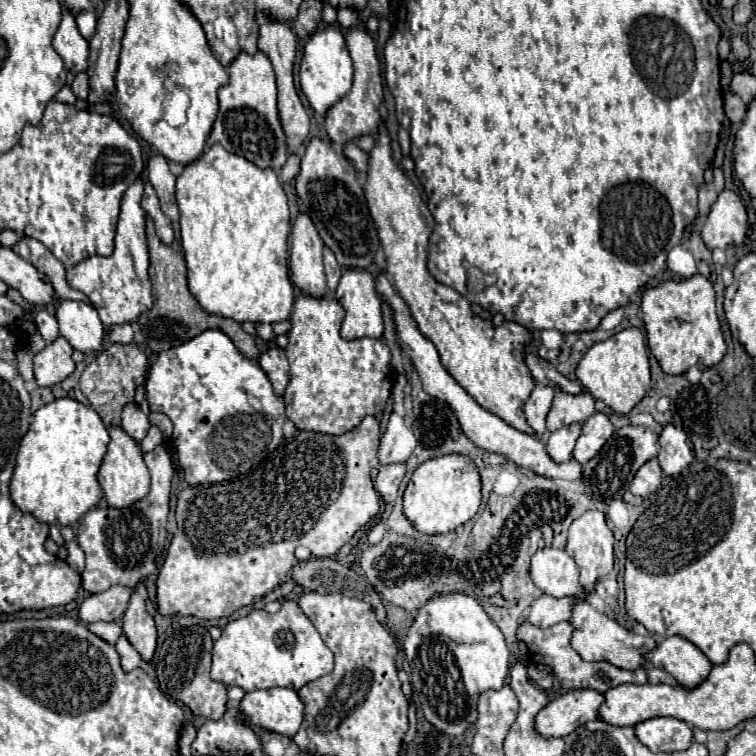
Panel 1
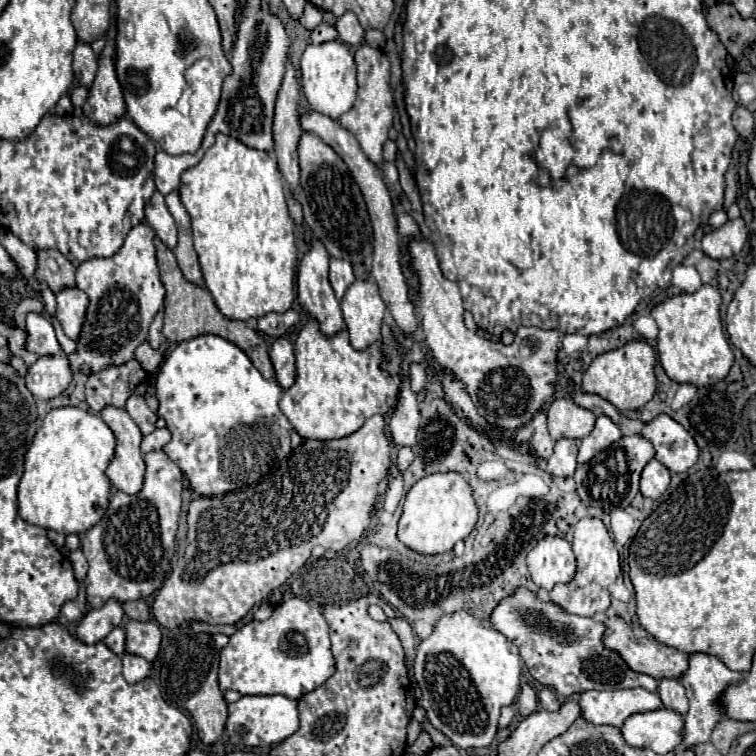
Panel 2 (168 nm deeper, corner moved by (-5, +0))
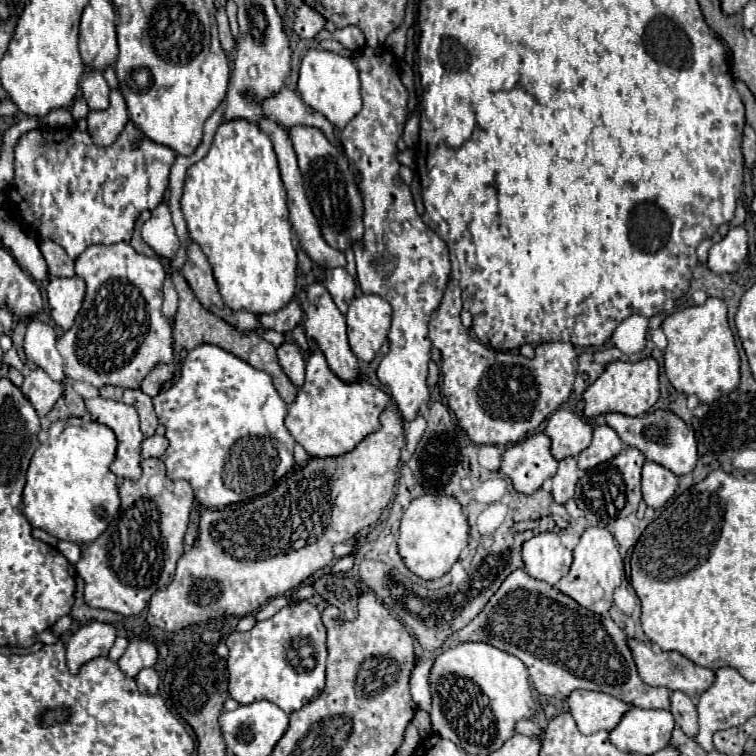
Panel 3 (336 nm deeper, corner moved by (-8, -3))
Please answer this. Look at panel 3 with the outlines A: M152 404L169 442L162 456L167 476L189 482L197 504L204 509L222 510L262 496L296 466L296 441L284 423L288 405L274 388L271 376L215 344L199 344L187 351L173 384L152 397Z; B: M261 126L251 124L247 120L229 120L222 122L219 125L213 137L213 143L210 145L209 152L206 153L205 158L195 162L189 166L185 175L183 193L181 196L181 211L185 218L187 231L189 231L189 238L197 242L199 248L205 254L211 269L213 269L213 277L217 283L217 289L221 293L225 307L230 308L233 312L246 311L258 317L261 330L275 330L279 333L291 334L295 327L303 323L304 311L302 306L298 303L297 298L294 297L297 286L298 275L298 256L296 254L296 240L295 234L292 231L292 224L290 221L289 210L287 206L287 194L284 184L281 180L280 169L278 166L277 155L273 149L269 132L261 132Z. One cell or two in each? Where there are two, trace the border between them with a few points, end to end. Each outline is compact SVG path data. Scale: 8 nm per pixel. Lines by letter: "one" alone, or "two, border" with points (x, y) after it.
A: one
B: two, border (295, 298), (277, 311), (262, 313), (257, 316)

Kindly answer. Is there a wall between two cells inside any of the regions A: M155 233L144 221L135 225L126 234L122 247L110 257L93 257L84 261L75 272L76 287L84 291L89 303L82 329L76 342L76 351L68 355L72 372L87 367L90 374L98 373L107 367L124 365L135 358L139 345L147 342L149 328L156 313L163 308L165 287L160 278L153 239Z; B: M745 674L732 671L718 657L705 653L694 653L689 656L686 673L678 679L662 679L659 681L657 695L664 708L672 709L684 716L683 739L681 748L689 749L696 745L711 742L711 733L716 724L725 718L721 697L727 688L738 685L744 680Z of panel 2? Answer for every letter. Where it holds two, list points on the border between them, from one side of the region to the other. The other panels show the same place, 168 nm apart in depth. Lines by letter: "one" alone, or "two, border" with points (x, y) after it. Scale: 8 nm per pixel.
A: one
B: two, border (680, 680), (688, 702), (685, 716)

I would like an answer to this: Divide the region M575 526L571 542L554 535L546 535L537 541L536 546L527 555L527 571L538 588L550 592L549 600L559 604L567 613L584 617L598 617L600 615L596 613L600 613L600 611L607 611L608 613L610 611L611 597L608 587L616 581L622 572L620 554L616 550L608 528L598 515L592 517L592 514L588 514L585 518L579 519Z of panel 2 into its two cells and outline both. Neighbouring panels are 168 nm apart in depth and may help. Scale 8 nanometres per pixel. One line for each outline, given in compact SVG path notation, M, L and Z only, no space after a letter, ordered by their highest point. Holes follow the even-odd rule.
M588 514L579 519L575 525L573 540L571 541L574 556L576 556L576 574L565 584L556 584L550 592L550 601L559 604L567 613L584 617L598 617L600 611L610 611L610 593L608 587L612 585L622 572L620 554L616 550L614 541L608 528L596 515Z
M554 535L541 538L527 555L527 571L533 583L546 591L551 591L556 584L565 584L570 581L570 578L576 574L576 556L574 556L571 542Z

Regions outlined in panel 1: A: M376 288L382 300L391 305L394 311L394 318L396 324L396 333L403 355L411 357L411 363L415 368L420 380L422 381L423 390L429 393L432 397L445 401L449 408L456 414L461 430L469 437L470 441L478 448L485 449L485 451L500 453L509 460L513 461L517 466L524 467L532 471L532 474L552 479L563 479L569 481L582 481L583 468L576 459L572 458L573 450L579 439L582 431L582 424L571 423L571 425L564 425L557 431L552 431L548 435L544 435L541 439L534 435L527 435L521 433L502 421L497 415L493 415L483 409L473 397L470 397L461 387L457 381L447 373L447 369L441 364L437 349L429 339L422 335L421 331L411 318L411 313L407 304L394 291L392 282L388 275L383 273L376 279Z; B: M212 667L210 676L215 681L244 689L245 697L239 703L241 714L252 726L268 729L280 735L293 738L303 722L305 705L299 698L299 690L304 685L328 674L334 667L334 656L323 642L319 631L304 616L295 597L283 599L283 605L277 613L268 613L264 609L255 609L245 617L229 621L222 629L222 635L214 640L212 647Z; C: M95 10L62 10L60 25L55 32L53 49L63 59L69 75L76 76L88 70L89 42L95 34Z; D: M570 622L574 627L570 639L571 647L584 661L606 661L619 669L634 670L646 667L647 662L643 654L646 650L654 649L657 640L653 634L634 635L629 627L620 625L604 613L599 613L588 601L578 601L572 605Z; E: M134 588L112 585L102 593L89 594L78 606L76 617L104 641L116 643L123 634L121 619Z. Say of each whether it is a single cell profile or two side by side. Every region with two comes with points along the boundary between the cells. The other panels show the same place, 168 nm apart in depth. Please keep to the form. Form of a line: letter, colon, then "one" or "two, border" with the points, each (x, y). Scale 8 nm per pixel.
A: two, border (548, 435), (545, 448), (555, 460), (563, 461), (572, 458)
B: two, border (298, 691), (289, 686), (275, 686), (246, 692)
C: two, border (73, 13), (73, 18), (80, 34), (87, 40)
D: one
E: two, border (118, 622), (114, 620), (97, 620), (89, 626)

